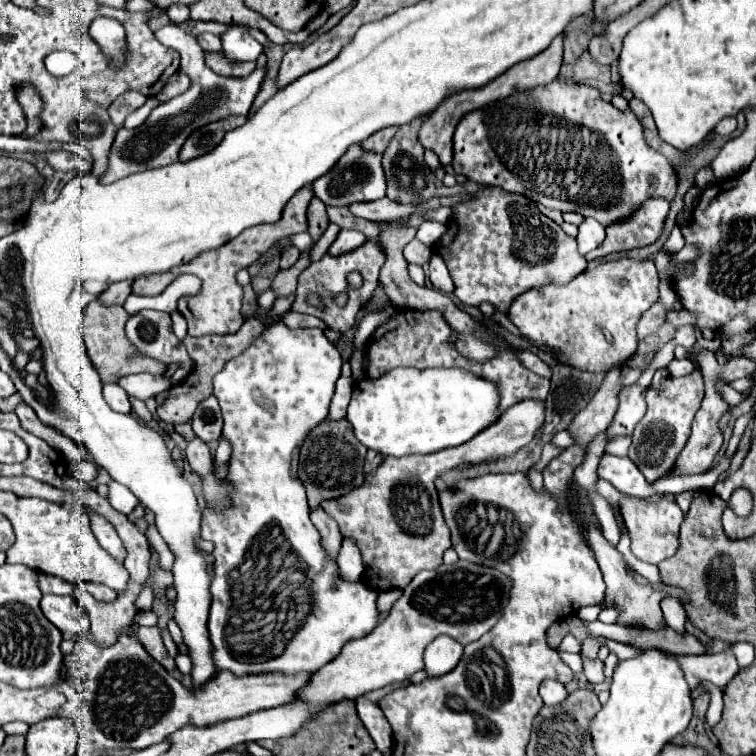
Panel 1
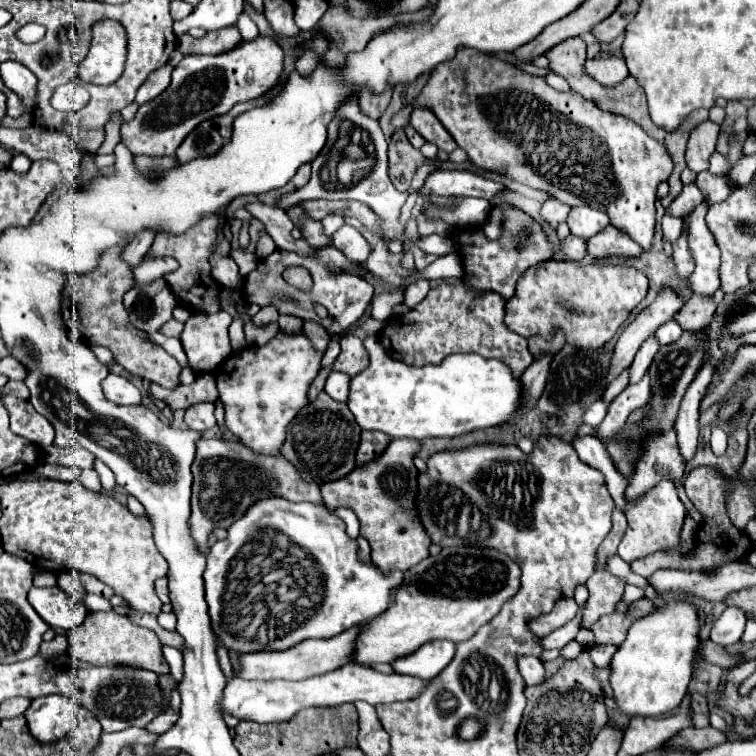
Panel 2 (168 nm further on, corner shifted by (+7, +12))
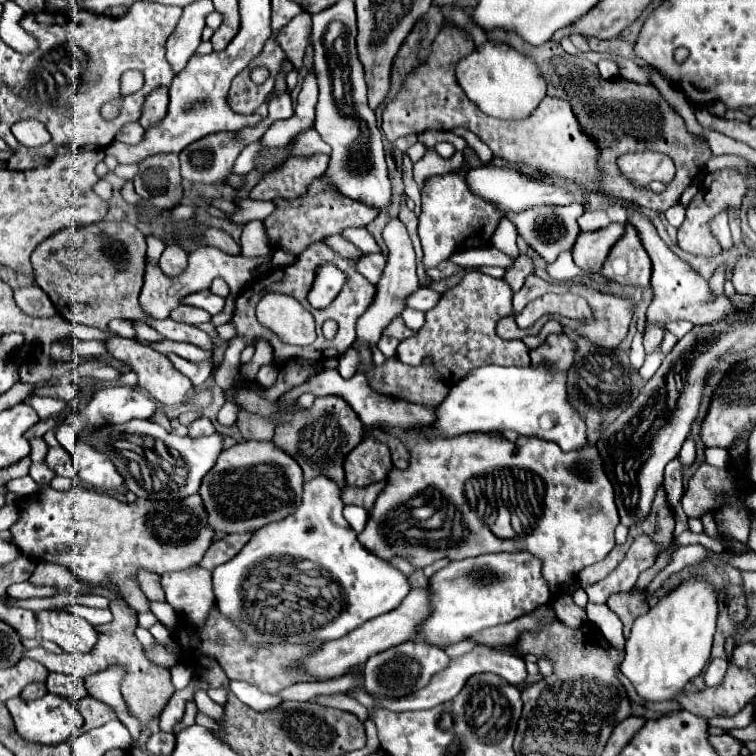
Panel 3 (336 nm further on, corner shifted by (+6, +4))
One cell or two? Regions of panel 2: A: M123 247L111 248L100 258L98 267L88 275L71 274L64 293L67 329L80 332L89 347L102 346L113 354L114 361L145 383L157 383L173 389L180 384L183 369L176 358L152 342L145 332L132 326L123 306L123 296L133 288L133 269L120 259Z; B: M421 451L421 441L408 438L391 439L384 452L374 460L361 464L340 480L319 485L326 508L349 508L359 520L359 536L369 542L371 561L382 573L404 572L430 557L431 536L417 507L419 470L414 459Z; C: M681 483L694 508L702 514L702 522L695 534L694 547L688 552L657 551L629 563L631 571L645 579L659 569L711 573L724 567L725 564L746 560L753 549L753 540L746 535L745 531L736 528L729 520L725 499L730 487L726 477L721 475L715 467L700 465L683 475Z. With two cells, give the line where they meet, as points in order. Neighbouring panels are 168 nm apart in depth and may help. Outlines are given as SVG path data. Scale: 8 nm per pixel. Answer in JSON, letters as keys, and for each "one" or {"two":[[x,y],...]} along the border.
{"A":"one","B":"one","C":"one"}

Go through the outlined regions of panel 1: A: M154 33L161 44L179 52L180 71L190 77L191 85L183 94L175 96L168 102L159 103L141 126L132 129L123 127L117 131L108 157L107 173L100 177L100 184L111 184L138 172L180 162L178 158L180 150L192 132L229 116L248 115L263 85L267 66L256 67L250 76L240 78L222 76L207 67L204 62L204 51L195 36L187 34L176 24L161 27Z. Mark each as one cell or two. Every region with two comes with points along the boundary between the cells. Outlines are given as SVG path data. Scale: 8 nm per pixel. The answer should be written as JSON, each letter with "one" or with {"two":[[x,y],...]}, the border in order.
{"A":"one"}

